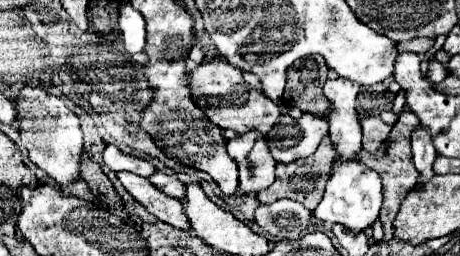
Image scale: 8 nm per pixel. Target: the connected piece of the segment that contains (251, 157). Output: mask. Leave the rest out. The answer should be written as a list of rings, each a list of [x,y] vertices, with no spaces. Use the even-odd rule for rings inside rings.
[[[235,137],[227,141],[227,153],[239,165],[239,187],[243,193],[257,193],[259,189],[269,187],[275,181],[275,159],[269,153],[265,137]]]

